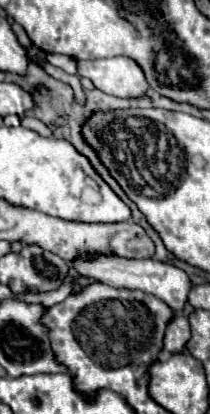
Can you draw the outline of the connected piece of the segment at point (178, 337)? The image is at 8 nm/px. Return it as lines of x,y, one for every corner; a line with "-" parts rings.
176,315
166,329
164,337
164,351
166,353
184,353
184,347
190,339
190,325
184,315

